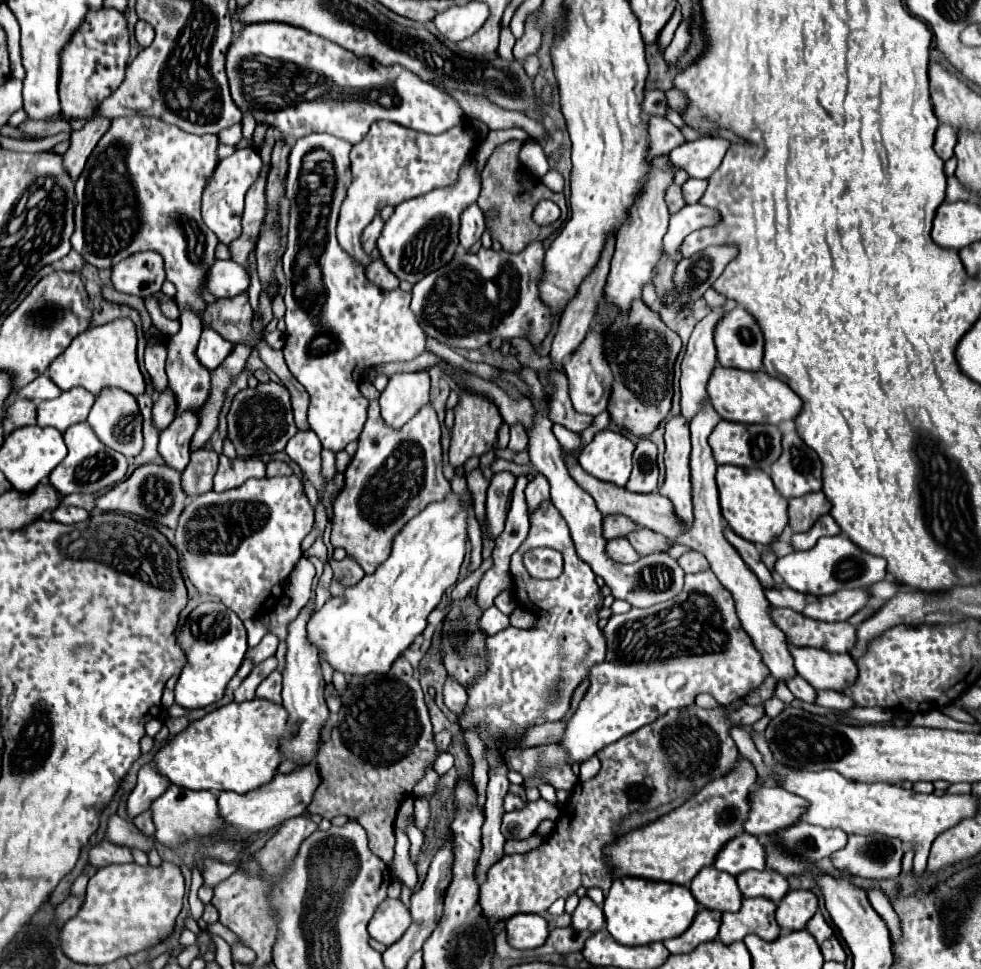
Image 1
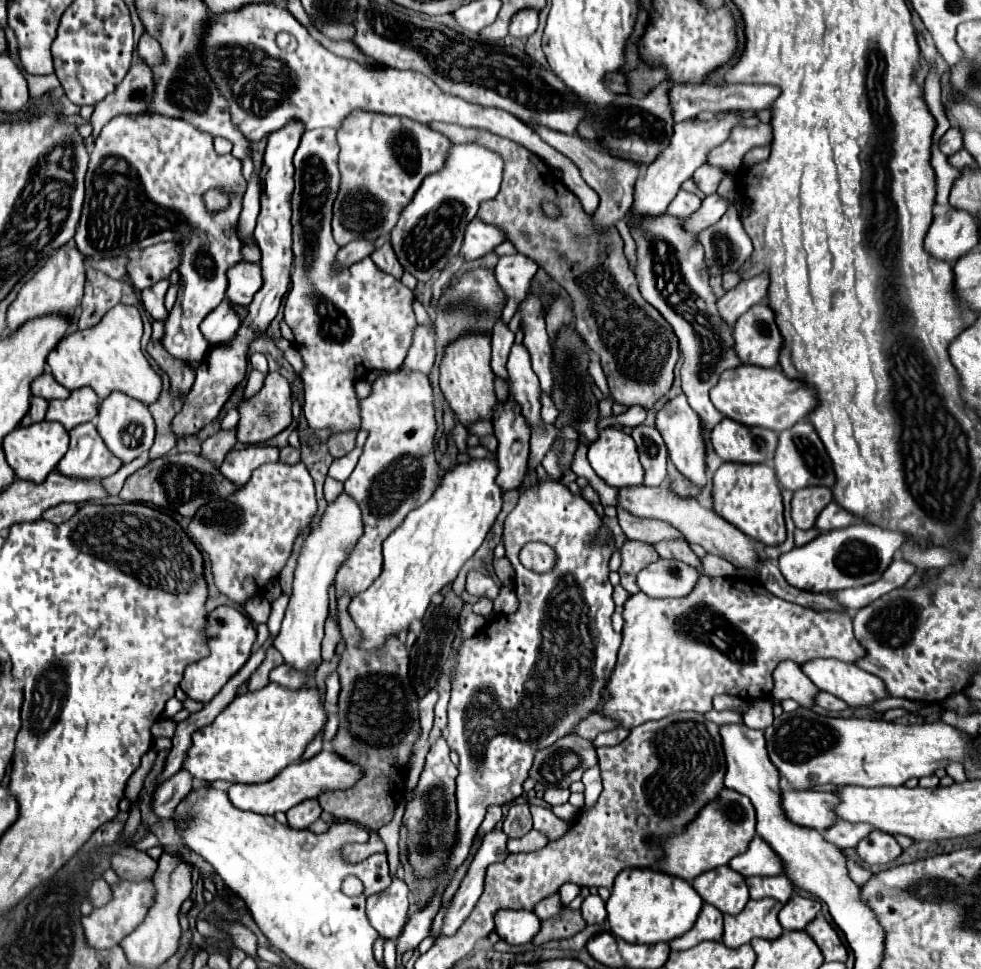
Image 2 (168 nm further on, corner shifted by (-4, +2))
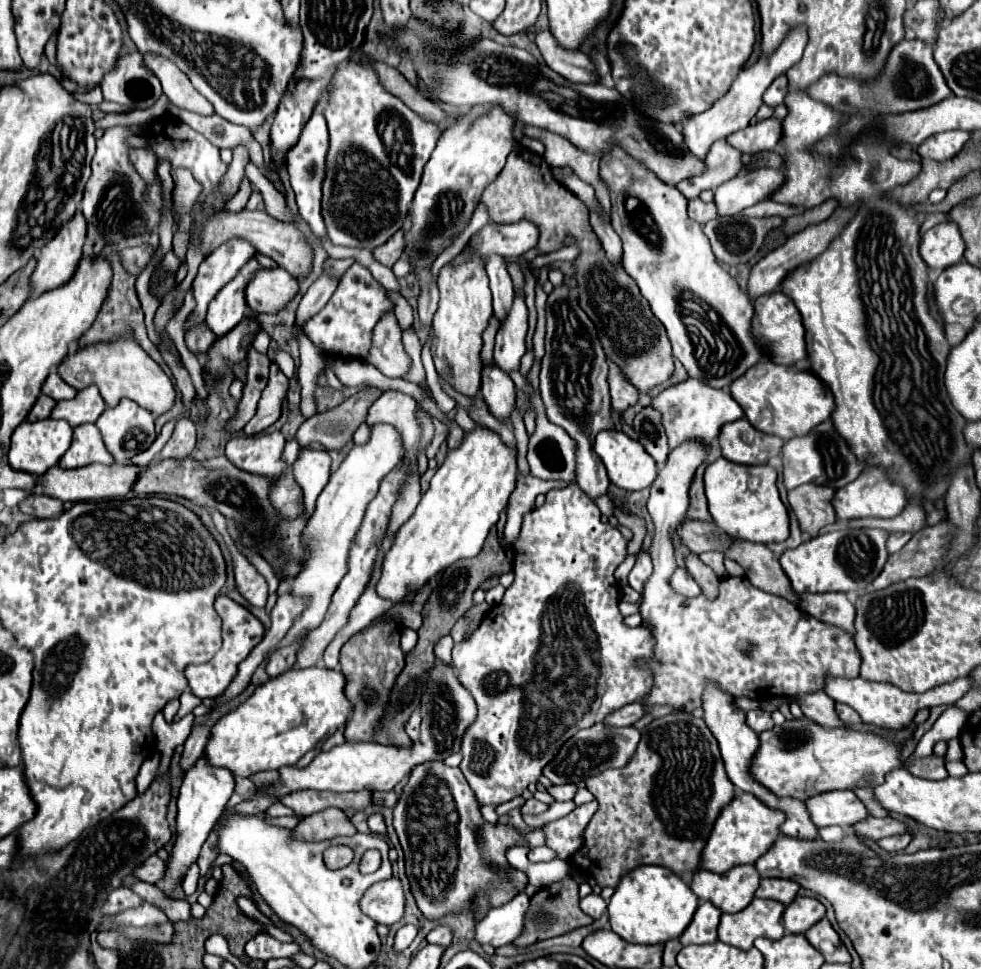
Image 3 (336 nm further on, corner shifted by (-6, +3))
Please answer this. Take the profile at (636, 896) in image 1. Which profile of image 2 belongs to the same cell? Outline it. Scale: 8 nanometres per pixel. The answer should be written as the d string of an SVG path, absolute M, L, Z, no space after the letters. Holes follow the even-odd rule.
M627 868L615 878L611 898L607 900L607 920L611 932L631 944L659 944L683 936L697 920L703 900L695 888L653 868Z

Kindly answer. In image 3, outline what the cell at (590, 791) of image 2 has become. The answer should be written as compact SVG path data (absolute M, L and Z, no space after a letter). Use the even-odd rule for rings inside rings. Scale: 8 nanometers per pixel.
M597 801L579 805L575 811L565 815L563 819L551 821L543 827L547 837L547 847L551 847L559 859L571 857L583 845L583 831L597 811Z

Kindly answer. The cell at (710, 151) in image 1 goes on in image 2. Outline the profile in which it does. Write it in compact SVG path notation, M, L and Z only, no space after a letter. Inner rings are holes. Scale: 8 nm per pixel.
M759 124L755 128L735 126L727 138L727 142L719 144L715 150L709 152L707 164L719 166L727 172L739 170L743 156L755 146L767 146L771 142L771 126Z

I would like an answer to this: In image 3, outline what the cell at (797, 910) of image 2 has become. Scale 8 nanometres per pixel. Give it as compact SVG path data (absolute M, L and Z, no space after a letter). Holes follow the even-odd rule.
M795 897L795 901L783 913L783 925L787 933L805 933L813 923L825 917L825 907L813 897Z

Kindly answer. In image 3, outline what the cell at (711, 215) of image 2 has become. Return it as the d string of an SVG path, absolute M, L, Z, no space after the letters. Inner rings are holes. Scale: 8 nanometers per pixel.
M761 167L753 173L741 173L725 181L725 185L717 187L715 191L719 215L737 215L743 209L765 201L779 189L779 185L783 185L783 181L785 173L771 167Z

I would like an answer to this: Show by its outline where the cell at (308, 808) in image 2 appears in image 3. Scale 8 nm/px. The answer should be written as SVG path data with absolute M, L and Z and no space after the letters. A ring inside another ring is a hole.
M299 789L299 793L289 793L289 797L283 797L281 803L291 807L297 815L307 817L307 815L313 815L313 813L323 811L327 807L339 807L339 809L359 807L359 809L365 809L373 801L371 801L369 791L359 791L359 793L317 793L317 791L309 791L309 789Z

